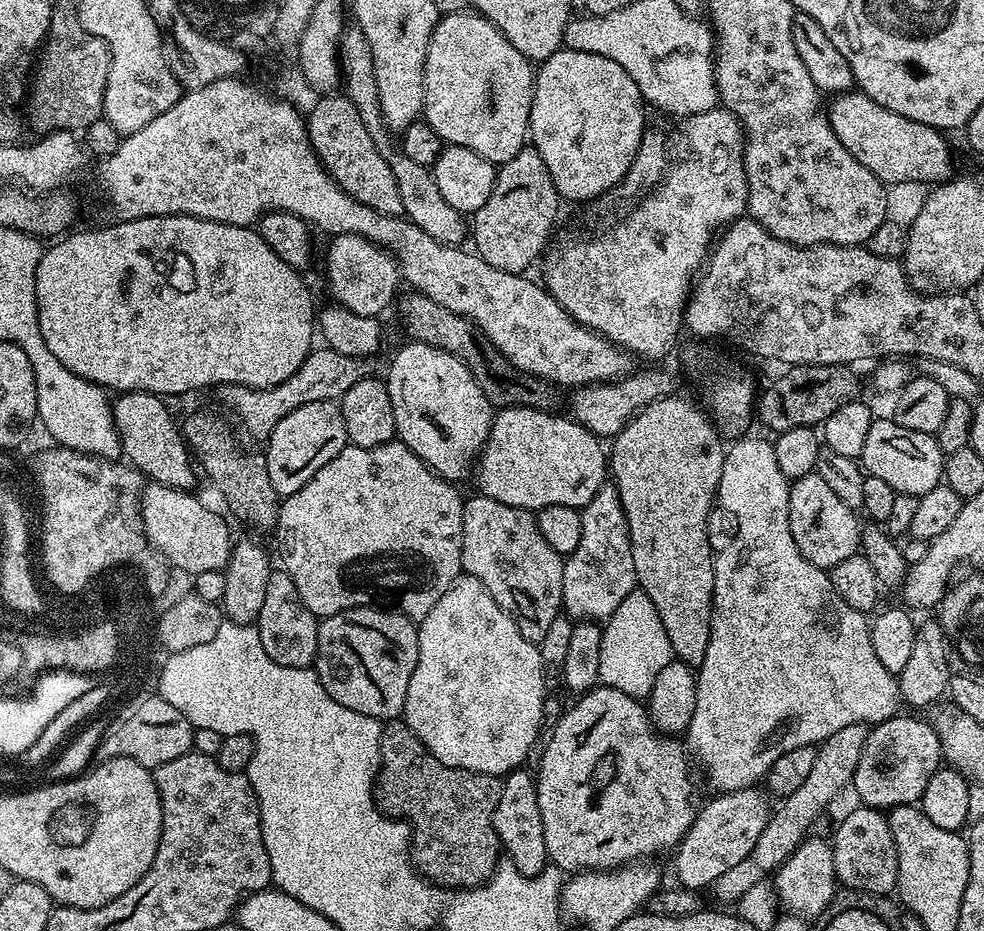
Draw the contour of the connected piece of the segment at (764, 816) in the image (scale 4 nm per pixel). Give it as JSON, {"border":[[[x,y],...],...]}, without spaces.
{"border":[[[759,787],[743,788],[733,792],[721,792],[713,795],[708,805],[701,807],[696,813],[690,830],[682,837],[674,849],[676,856],[676,880],[681,888],[708,890],[714,881],[722,878],[726,870],[730,870],[737,862],[742,862],[750,850],[754,850],[754,842],[766,830],[766,822],[770,815],[769,797]]]}

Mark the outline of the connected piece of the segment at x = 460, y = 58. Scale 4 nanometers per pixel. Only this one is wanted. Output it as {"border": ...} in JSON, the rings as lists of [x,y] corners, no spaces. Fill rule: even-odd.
{"border":[[[475,11],[452,12],[441,15],[426,50],[424,71],[423,119],[440,135],[445,145],[457,144],[482,154],[486,162],[505,164],[518,154],[529,139],[528,119],[532,105],[534,68],[530,61],[507,40],[498,28]]]}

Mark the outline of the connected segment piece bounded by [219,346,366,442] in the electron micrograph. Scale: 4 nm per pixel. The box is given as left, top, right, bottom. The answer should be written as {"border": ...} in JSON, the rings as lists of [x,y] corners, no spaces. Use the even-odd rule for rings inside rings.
{"border":[[[327,346],[313,347],[308,357],[282,382],[273,388],[247,388],[241,384],[229,384],[219,389],[220,396],[224,399],[223,407],[236,411],[238,419],[244,423],[244,428],[252,436],[257,436],[260,442],[267,441],[268,436],[274,430],[274,426],[286,414],[298,410],[306,402],[333,402],[339,401],[341,396],[354,386],[354,382],[364,379],[366,375],[365,361],[355,360],[346,354],[338,354],[338,350]]]}

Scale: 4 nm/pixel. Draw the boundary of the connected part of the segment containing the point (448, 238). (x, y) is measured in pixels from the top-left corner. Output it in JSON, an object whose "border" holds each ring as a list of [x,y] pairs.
{"border":[[[345,27],[344,33],[340,35],[338,55],[343,95],[347,96],[350,102],[354,102],[358,114],[362,114],[362,122],[366,126],[370,138],[374,138],[374,146],[378,146],[378,154],[382,154],[382,158],[386,158],[386,162],[394,174],[394,182],[398,182],[398,194],[402,194],[403,215],[411,220],[414,226],[418,226],[426,234],[430,234],[430,238],[443,244],[463,245],[470,232],[465,213],[454,210],[454,206],[450,206],[446,202],[446,198],[442,198],[438,186],[434,186],[432,169],[418,166],[418,162],[410,162],[410,158],[406,158],[406,154],[401,152],[394,143],[393,135],[385,125],[378,102],[378,86],[374,82],[370,46],[359,28]]]}

